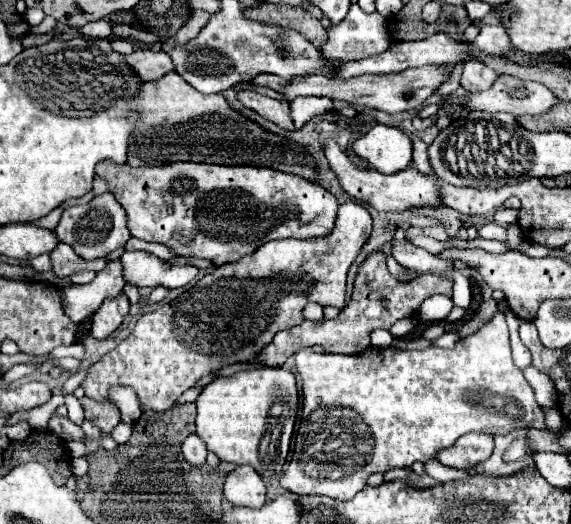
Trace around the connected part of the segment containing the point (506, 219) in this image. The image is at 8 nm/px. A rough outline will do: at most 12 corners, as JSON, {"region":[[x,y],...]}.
{"region":[[498,210],[494,220],[502,226],[518,220],[518,210]]}

